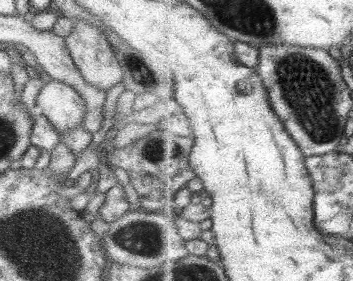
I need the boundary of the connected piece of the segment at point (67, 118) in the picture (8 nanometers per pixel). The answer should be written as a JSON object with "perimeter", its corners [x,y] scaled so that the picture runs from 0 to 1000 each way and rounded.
{"perimeter":[[[147,281],[113,317],[99,374],[102,395],[142,434],[167,491],[195,459],[224,452],[241,399],[227,335],[184,295]]]}

